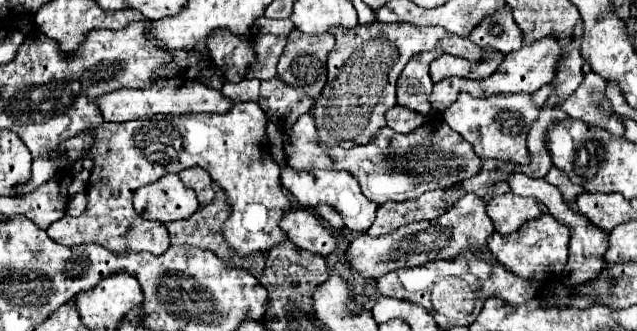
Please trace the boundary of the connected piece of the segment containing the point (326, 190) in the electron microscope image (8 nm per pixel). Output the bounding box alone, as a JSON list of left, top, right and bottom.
[281,169,377,233]

